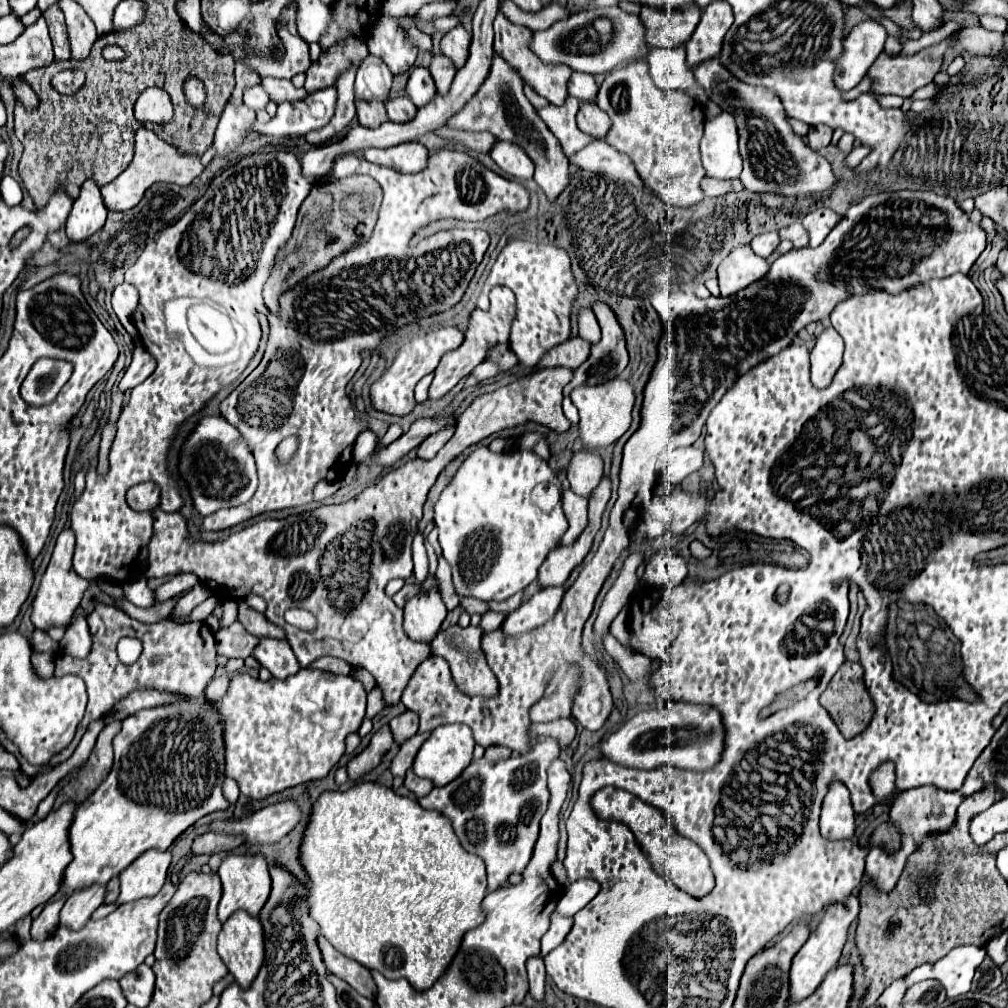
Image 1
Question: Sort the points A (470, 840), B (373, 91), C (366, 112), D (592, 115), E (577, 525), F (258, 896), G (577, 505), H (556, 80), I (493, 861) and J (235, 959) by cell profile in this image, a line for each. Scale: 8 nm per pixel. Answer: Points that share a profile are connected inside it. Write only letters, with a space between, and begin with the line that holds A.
A I
B
C
D
E G
F
H
J

